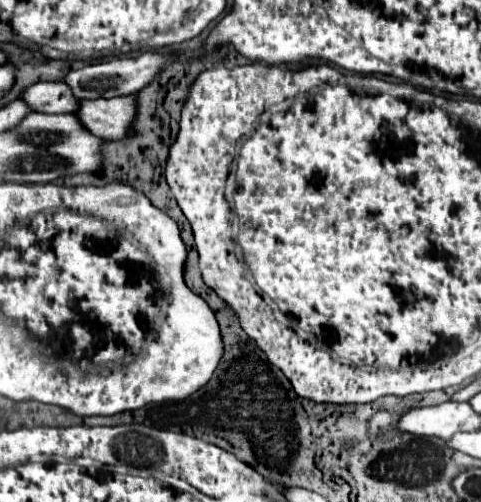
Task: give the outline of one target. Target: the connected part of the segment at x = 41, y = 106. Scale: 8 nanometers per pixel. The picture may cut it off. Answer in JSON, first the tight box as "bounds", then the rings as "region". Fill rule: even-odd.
{"bounds":[19,81,79,113],"region":[[[59,81],[35,83],[27,87],[19,99],[35,113],[71,113],[75,107],[79,107],[79,101],[71,95],[69,87]]]}

